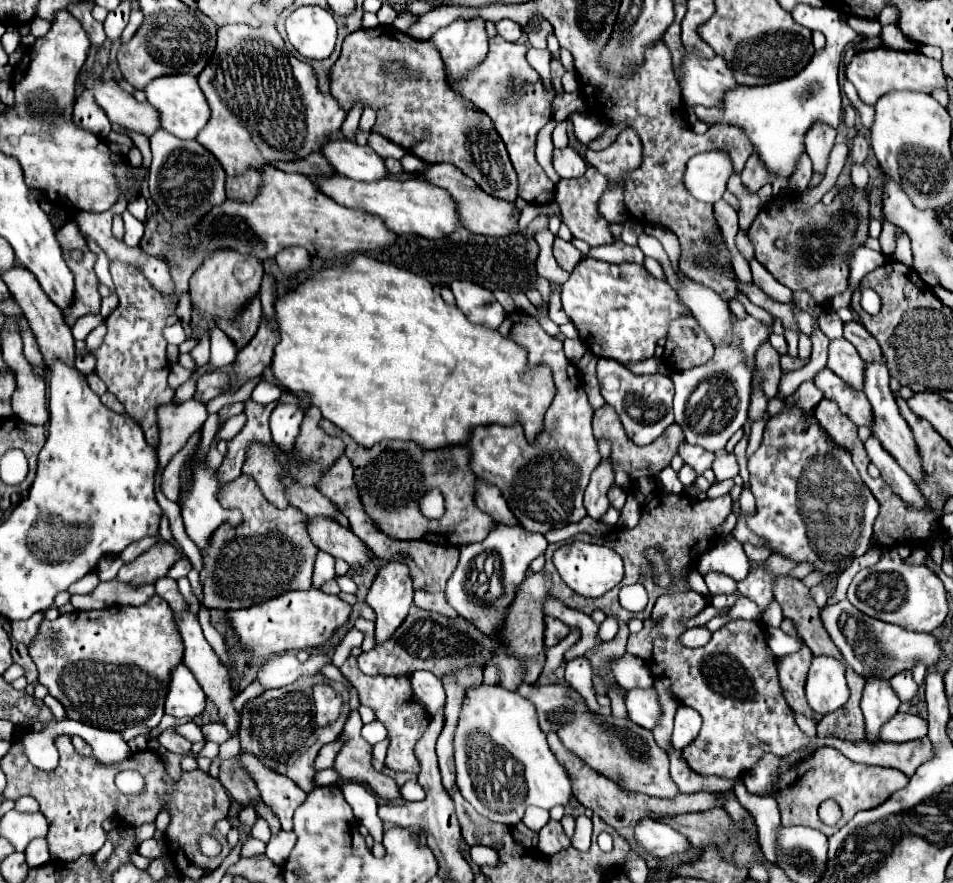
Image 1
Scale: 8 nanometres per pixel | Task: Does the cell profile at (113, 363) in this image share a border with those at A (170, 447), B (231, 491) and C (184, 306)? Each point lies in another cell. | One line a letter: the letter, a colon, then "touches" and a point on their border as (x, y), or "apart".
A: touches (156, 420)
B: apart
C: touches (175, 310)

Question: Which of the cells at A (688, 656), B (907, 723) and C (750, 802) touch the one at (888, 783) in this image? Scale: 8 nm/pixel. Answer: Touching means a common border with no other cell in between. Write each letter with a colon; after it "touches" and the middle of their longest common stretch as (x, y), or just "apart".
A: touches (860, 762)
B: apart
C: touches (768, 795)

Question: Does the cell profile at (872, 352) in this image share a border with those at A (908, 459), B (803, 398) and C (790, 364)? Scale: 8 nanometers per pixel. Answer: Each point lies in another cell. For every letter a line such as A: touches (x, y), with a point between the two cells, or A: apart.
A: touches (874, 361)
B: apart
C: apart

